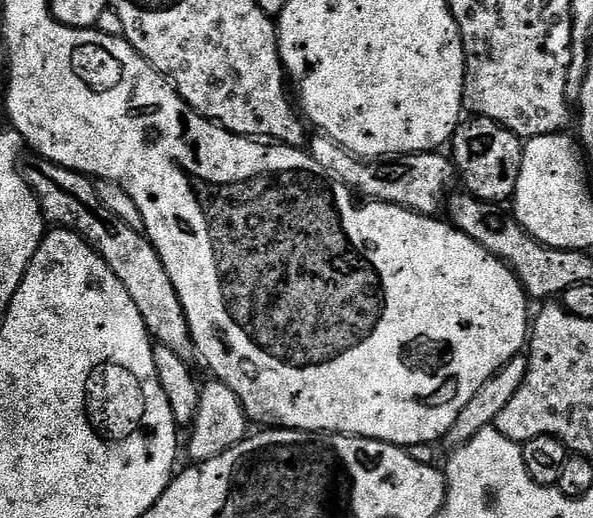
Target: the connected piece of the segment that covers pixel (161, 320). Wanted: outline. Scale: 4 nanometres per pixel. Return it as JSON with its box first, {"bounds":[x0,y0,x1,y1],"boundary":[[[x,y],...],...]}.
{"bounds":[24,159,196,361],"boundary":[[[30,159],[34,160],[28,161],[27,164],[25,161],[24,175],[35,198],[38,199],[39,206],[42,207],[43,217],[51,225],[77,232],[93,248],[97,248],[104,262],[108,262],[112,274],[116,274],[116,278],[124,282],[128,294],[132,294],[132,302],[136,302],[136,310],[140,310],[140,318],[144,318],[151,337],[157,343],[164,344],[176,354],[180,354],[180,358],[193,361],[196,349],[188,318],[184,314],[184,306],[150,237],[145,231],[128,226],[124,218],[112,214],[112,210],[108,210],[108,206],[100,202],[100,194],[91,177],[53,164],[50,160]]]}

